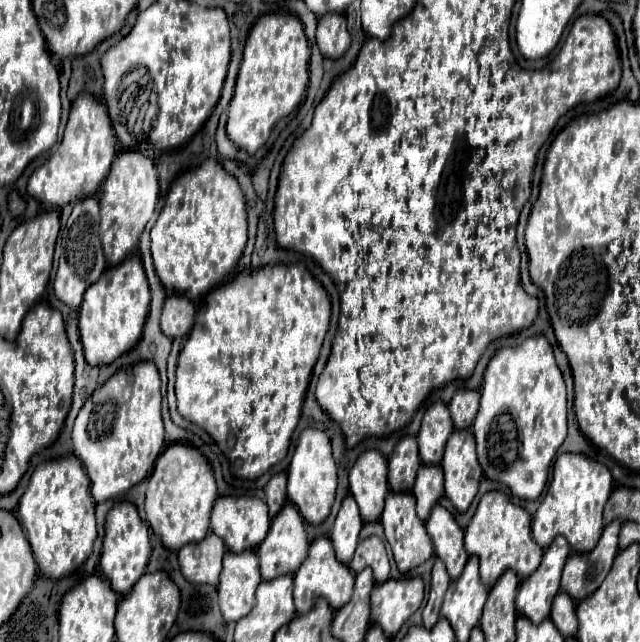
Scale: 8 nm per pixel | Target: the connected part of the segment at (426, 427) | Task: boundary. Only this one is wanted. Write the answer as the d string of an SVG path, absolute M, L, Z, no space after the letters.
M435 402L427 408L421 430L417 434L419 442L419 456L423 464L439 466L443 460L443 450L449 440L449 434L453 432L453 422L447 406L443 402Z

